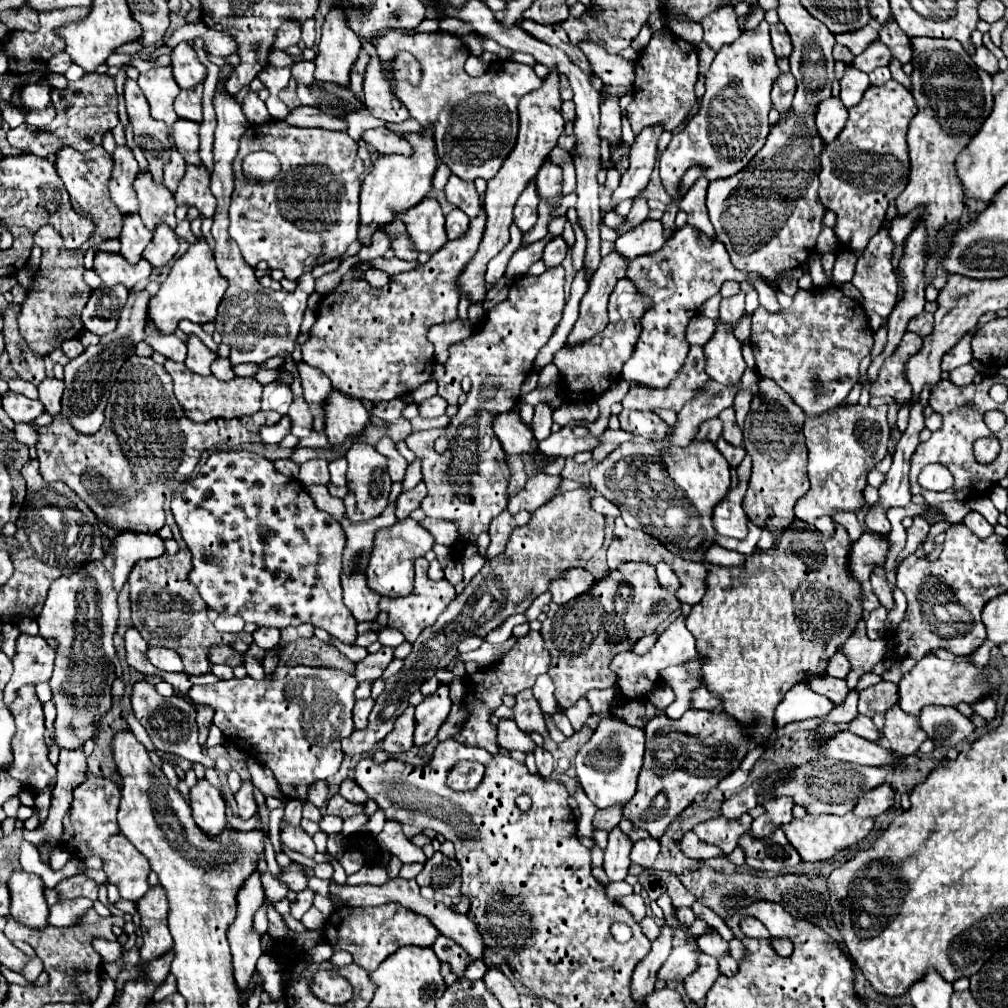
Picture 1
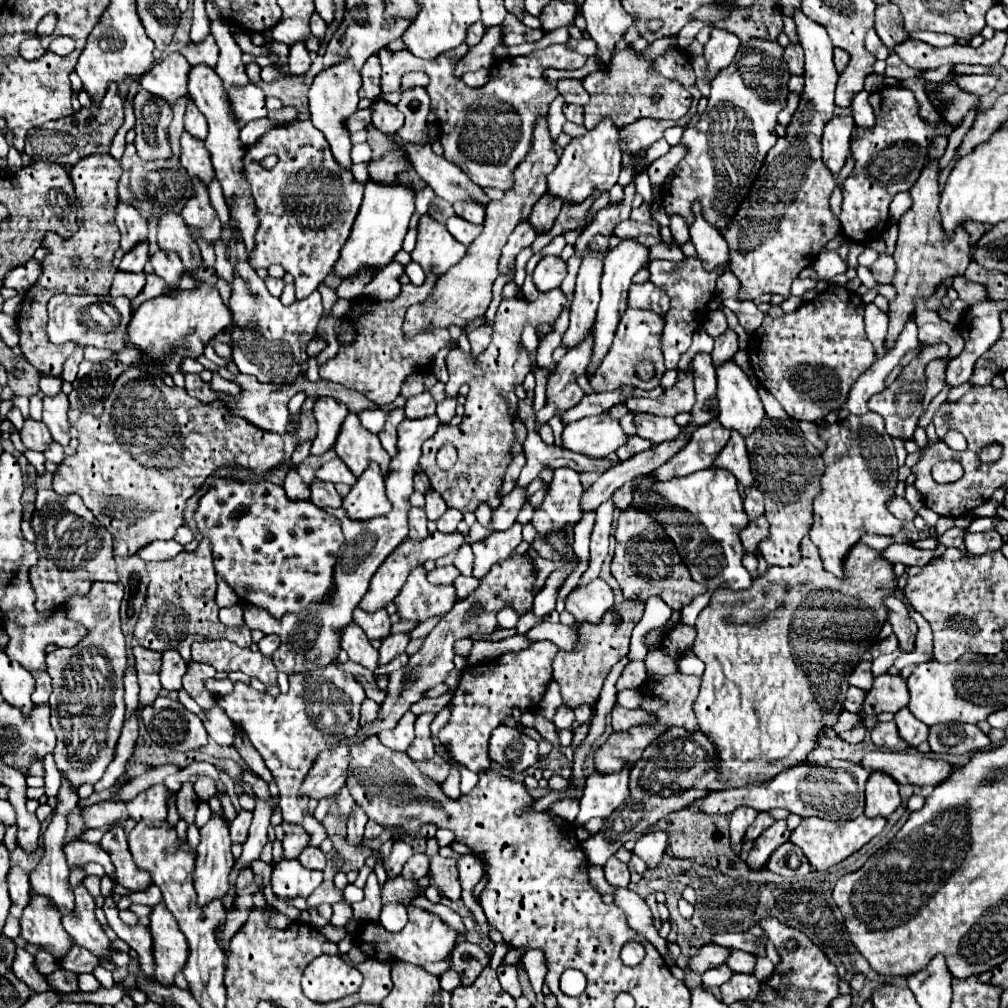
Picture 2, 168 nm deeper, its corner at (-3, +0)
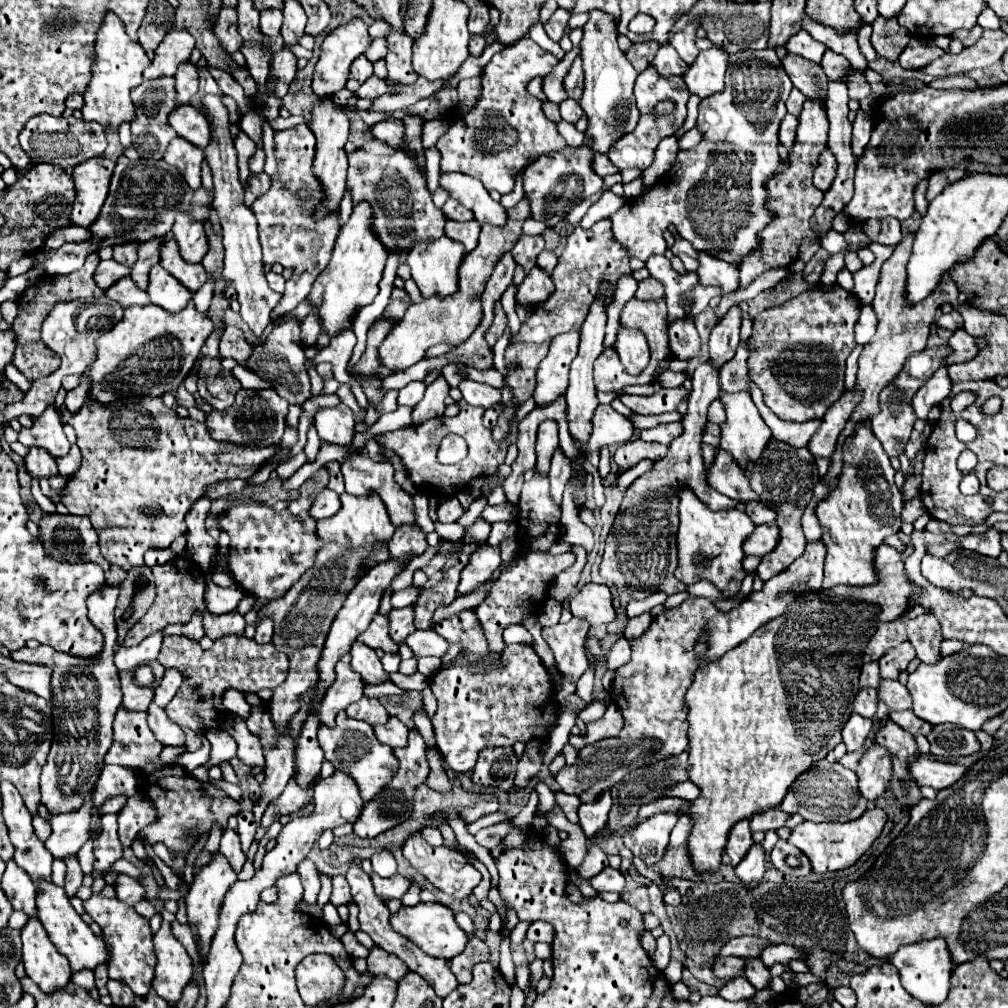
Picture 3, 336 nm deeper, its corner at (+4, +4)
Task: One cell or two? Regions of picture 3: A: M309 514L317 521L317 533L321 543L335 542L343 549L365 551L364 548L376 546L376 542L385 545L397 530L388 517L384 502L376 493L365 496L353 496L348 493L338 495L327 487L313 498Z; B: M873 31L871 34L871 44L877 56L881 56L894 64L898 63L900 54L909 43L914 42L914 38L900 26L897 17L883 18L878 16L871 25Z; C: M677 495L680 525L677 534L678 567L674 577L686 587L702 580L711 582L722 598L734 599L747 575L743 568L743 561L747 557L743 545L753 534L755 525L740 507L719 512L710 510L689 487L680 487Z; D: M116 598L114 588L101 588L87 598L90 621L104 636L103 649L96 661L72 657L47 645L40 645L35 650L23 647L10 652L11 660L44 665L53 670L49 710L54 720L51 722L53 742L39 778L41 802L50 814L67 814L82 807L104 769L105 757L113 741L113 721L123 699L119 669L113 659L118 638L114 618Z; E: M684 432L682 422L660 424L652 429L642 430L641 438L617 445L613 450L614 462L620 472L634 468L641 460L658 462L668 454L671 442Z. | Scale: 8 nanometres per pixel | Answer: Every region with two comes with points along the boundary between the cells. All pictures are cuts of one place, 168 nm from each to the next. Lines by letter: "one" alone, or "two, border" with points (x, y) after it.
A: two, border (339, 495), (339, 509), (334, 514), (317, 521)
B: one
C: one
D: one
E: two, border (640, 438), (648, 442), (663, 442), (668, 447)

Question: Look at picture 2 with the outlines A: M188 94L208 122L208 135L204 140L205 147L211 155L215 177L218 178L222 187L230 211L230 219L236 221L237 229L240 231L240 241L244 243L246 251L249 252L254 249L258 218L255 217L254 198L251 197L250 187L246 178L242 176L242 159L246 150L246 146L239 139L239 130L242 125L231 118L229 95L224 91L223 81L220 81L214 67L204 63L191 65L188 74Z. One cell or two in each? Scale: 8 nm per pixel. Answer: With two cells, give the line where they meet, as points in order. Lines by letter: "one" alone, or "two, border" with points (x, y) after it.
A: one

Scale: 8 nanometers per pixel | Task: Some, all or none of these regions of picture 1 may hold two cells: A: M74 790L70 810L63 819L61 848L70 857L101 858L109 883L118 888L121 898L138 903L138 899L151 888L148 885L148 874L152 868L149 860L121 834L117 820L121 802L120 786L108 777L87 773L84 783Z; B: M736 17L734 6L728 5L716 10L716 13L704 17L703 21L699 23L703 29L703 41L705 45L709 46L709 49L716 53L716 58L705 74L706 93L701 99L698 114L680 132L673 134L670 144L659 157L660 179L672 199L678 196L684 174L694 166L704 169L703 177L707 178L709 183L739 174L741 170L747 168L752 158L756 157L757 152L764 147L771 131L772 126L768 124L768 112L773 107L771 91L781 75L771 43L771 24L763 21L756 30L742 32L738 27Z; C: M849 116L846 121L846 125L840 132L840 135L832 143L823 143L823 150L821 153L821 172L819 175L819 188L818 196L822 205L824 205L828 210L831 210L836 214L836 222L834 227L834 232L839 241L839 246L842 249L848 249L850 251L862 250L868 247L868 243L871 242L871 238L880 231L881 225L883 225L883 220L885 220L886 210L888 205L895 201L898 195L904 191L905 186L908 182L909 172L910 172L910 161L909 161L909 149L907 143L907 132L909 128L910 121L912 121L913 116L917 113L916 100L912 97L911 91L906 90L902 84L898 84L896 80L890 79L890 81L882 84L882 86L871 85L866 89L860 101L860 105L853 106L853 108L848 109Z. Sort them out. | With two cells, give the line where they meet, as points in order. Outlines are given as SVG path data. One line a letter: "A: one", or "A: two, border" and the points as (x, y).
A: one
B: two, border (742, 32), (730, 44), (724, 45), (718, 53)
C: one

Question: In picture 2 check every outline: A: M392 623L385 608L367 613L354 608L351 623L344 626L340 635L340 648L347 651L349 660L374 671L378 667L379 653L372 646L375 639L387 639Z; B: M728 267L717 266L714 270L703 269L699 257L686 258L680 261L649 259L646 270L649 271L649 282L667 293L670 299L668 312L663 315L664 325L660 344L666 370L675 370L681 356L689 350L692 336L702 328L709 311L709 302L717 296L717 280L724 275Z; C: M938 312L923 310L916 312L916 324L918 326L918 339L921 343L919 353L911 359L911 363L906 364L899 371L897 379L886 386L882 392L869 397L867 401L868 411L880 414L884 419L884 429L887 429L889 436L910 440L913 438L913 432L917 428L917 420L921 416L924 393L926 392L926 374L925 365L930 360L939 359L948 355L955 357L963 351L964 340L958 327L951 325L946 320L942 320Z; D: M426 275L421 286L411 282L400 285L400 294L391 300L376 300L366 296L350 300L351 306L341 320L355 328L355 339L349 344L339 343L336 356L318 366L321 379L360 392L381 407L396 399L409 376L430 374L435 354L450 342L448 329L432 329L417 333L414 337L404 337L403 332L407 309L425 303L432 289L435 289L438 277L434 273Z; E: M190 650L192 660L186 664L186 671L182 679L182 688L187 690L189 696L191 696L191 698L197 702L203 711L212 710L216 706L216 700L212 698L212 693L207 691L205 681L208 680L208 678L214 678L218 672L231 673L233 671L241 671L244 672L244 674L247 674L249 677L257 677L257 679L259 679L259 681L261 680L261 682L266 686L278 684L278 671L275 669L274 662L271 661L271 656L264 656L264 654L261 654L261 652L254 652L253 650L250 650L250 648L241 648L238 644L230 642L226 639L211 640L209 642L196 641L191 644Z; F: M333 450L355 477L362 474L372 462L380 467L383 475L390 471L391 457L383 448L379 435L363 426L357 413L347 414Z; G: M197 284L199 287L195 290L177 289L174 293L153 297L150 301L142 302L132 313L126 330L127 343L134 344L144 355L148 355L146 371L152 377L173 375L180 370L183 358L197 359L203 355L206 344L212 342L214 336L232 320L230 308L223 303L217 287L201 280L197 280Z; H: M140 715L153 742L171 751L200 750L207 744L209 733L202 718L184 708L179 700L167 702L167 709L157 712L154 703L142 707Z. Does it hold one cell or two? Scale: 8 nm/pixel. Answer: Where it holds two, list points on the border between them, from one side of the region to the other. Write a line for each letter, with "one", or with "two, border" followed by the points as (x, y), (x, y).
A: two, border (352, 621), (362, 630), (371, 640)
B: one
C: two, border (921, 344), (944, 342), (948, 346), (948, 354)
D: one
E: two, border (192, 659), (208, 663), (217, 672)
F: one
G: one
H: one

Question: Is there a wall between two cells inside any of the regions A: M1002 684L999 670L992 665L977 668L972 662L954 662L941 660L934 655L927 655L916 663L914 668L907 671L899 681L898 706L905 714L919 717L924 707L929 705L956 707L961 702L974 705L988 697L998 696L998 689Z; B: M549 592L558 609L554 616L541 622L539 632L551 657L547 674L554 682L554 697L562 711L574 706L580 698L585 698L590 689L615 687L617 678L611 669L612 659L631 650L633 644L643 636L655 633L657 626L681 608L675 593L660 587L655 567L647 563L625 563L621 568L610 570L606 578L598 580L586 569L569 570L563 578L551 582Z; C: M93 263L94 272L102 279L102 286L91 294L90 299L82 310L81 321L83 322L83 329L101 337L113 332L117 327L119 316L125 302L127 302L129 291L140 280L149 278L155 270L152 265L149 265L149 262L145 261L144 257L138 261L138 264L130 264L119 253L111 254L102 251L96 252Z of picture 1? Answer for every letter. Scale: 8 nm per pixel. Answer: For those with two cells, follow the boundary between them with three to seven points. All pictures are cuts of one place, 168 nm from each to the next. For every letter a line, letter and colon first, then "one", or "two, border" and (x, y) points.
A: one
B: two, border (597, 580), (585, 593), (558, 607)
C: two, border (102, 285), (112, 287), (122, 284), (129, 290)

